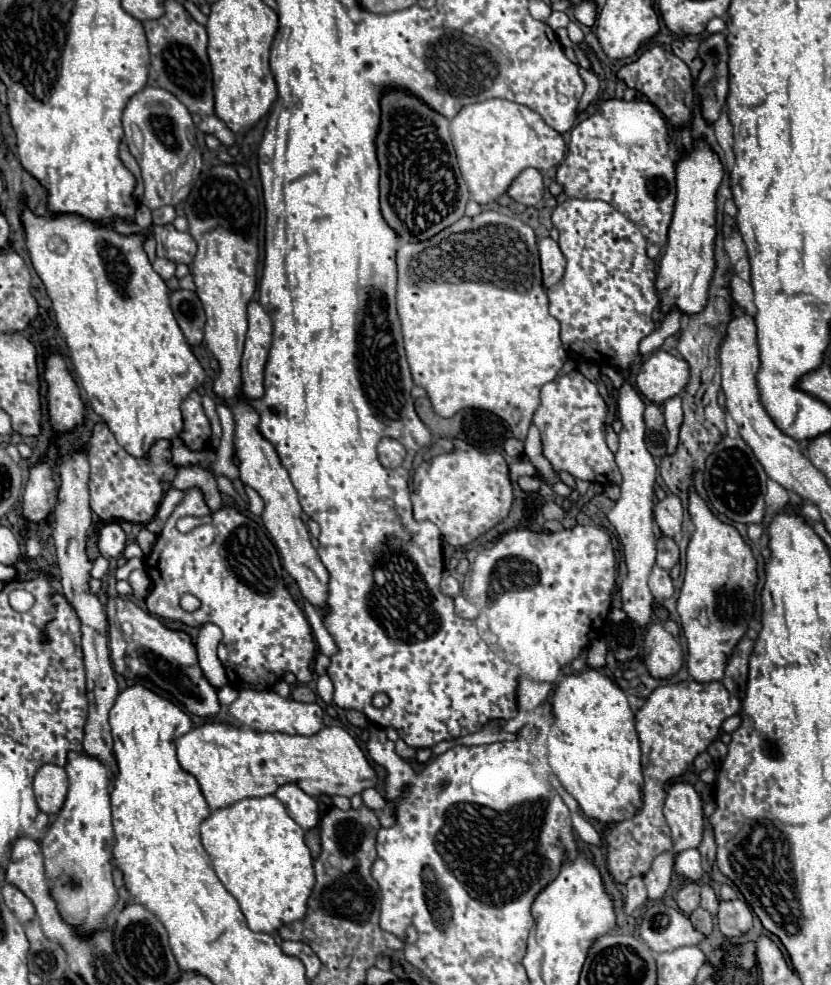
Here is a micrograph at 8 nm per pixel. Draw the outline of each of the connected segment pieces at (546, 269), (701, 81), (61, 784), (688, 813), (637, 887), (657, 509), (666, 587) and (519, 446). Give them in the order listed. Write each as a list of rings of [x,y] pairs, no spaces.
[[[550,237],[542,239],[538,243],[538,249],[540,249],[540,263],[542,263],[542,277],[544,277],[544,283],[542,287],[548,289],[552,285],[556,285],[562,275],[564,275],[564,267],[566,267],[566,259],[558,247],[558,243]]]
[[[714,33],[700,43],[698,49],[704,69],[696,81],[696,91],[702,97],[702,115],[714,123],[728,95],[728,41],[724,33]]]
[[[44,765],[34,777],[34,795],[40,811],[56,815],[68,793],[66,771],[58,765]]]
[[[674,783],[668,789],[664,817],[672,831],[674,851],[694,849],[702,841],[704,833],[704,815],[700,795],[688,783]]]
[[[632,877],[628,883],[626,883],[626,913],[630,915],[636,907],[640,907],[642,903],[646,903],[648,895],[646,895],[646,887],[644,887],[644,881],[642,877]]]
[[[668,495],[666,499],[654,505],[654,519],[666,537],[674,537],[682,527],[682,503],[676,495]]]
[[[658,565],[652,569],[652,573],[650,573],[650,591],[658,601],[662,601],[666,597],[672,597],[674,587],[672,587],[672,579],[670,579],[666,569],[662,569]]]
[[[512,437],[512,439],[508,439],[506,443],[504,443],[504,451],[510,455],[510,457],[520,457],[522,453],[524,453],[524,441],[518,441],[516,437]]]

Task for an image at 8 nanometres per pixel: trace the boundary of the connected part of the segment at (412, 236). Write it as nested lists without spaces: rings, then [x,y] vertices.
[[[386,91],[380,101],[382,125],[376,139],[378,163],[380,163],[380,209],[386,223],[404,241],[426,241],[456,223],[464,215],[464,207],[470,199],[468,187],[458,171],[458,161],[450,141],[450,121],[436,111],[430,111],[420,99],[406,95],[402,91]]]

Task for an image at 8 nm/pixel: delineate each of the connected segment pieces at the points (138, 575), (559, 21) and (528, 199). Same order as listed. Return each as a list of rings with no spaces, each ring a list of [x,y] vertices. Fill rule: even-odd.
[[[134,569],[130,573],[128,583],[132,585],[136,599],[144,599],[150,593],[150,579],[146,579],[146,571],[144,569]]]
[[[552,11],[552,15],[548,17],[546,23],[548,23],[552,29],[558,29],[558,27],[566,27],[566,25],[570,23],[570,19],[568,19],[568,15],[562,13],[562,11]]]
[[[524,169],[508,187],[506,195],[522,205],[540,205],[544,197],[544,183],[538,169]]]

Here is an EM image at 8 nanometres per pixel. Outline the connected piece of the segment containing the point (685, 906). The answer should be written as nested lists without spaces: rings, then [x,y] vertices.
[[[698,883],[684,885],[676,895],[676,903],[684,915],[690,915],[700,905],[700,885]]]

